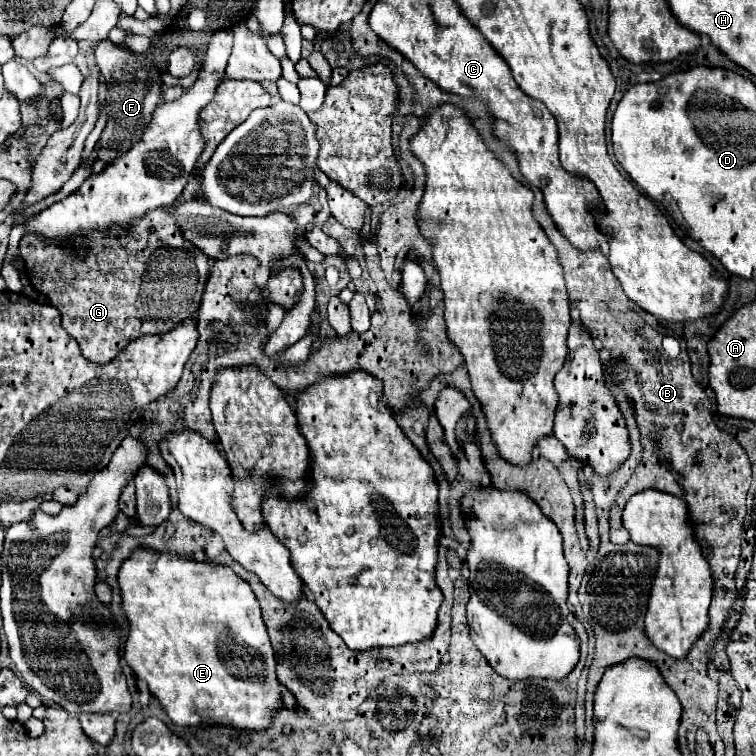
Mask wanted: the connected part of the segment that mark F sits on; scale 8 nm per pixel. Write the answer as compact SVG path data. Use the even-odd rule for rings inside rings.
M103 40L95 48L95 58L107 86L107 126L101 134L103 148L99 152L99 158L109 164L115 156L119 156L119 152L125 152L131 142L135 144L137 136L143 134L143 128L151 122L153 110L157 108L157 104L161 104L161 84L157 68L145 54L133 54L125 48L115 46L111 40Z

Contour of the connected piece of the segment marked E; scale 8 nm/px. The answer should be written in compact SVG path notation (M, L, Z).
M137 548L129 558L125 558L119 568L117 582L129 624L125 660L133 668L135 676L147 682L149 692L157 696L175 724L225 724L249 730L263 730L271 724L275 708L283 704L277 690L277 662L261 620L259 602L247 582L243 582L229 566L195 560L193 556L181 556L177 552L157 552L151 548Z

